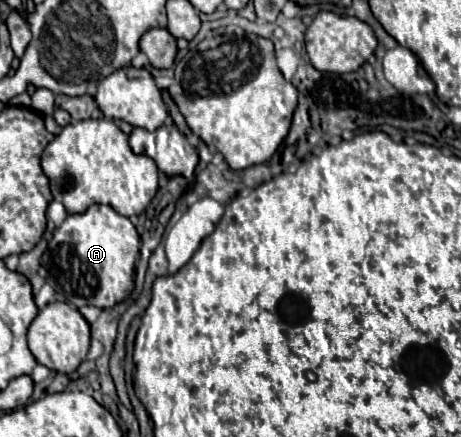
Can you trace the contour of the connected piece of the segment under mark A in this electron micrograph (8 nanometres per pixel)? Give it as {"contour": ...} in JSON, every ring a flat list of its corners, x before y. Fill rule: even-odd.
{"contour":[[92,204,84,214,70,214,62,226,54,232,48,242,48,250,42,254,42,266,48,276,46,282,56,290,56,294,74,308,80,306,96,306,96,308,112,308,114,304,126,300,134,290,134,266,140,254,140,236,132,222,118,214,112,206]]}

